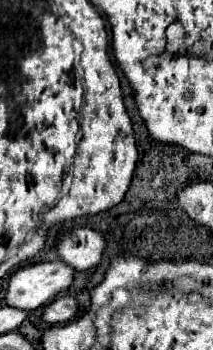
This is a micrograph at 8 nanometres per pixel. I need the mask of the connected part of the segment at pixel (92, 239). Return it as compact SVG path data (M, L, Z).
M78 227L60 237L56 251L60 259L72 265L76 271L84 271L96 267L102 261L102 255L106 251L106 239L100 235L100 231L94 231L90 227Z

